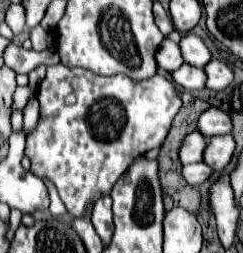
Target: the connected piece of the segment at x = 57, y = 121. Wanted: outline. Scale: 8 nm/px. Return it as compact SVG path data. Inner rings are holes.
M66 65L48 67L46 77L38 87L36 99L40 101L40 119L26 137L26 157L32 163L30 171L40 179L54 183L72 217L82 217L88 203L96 201L102 195L108 195L116 179L128 169L130 161L138 157L138 153L160 147L182 107L176 85L164 75L154 75L146 81L134 83L126 75L100 77L90 73L88 69L70 68Z

